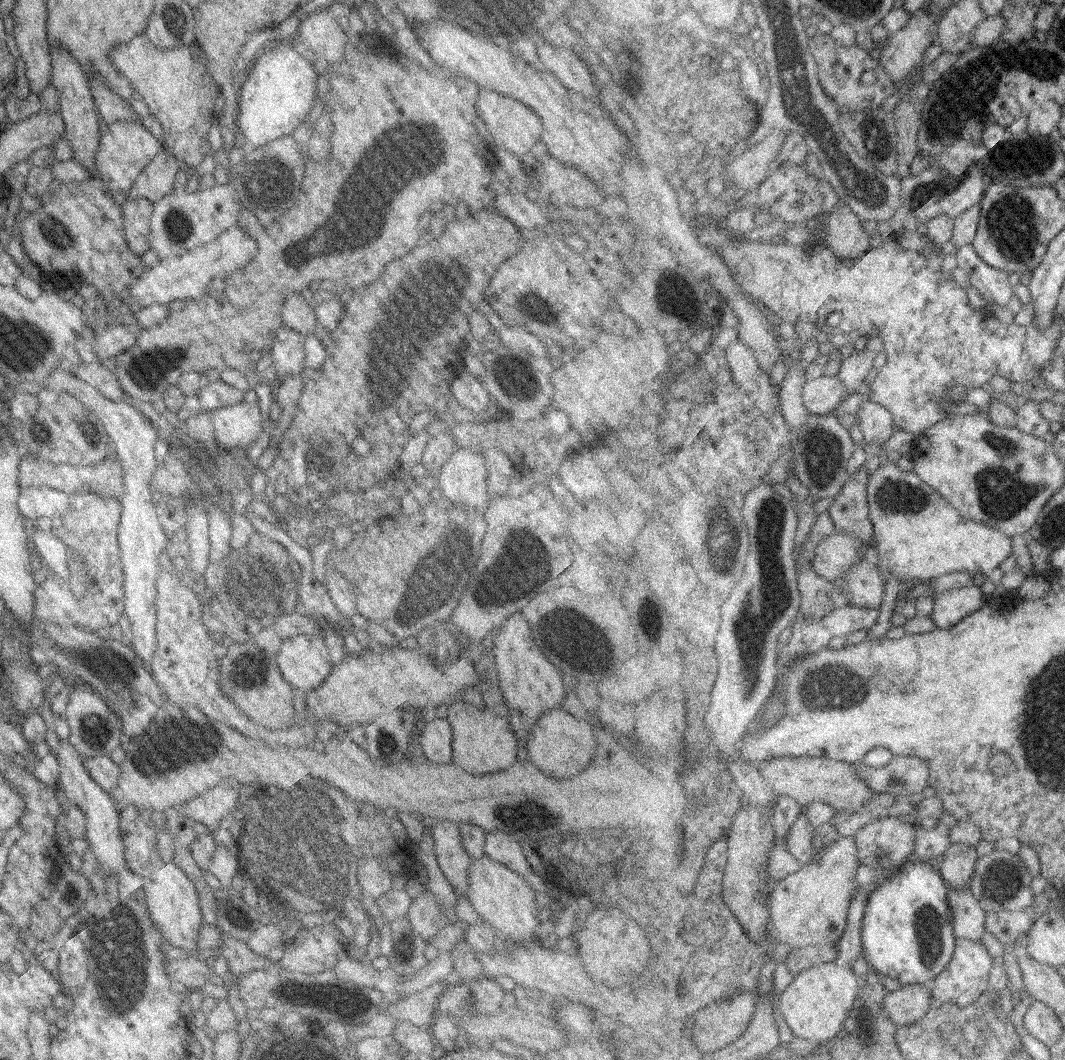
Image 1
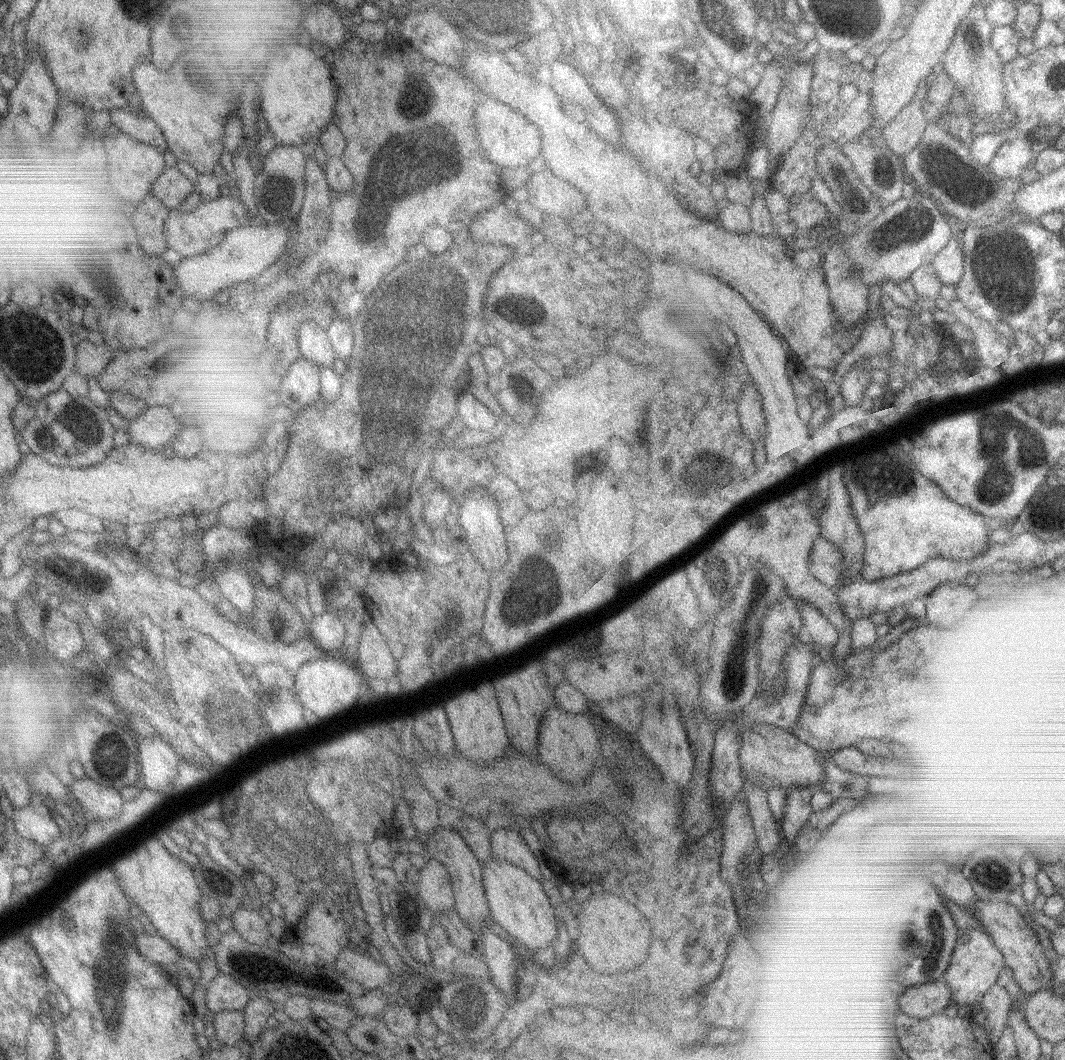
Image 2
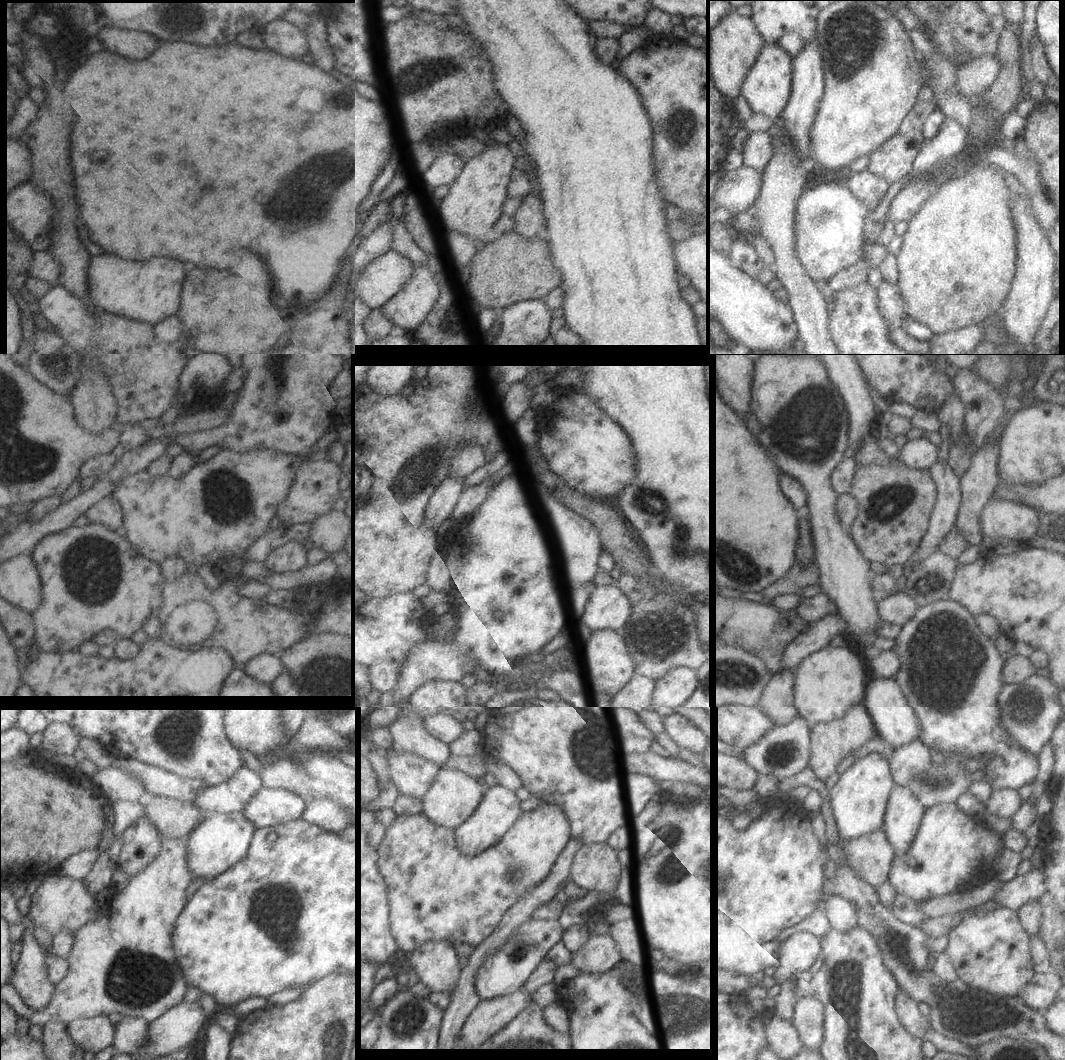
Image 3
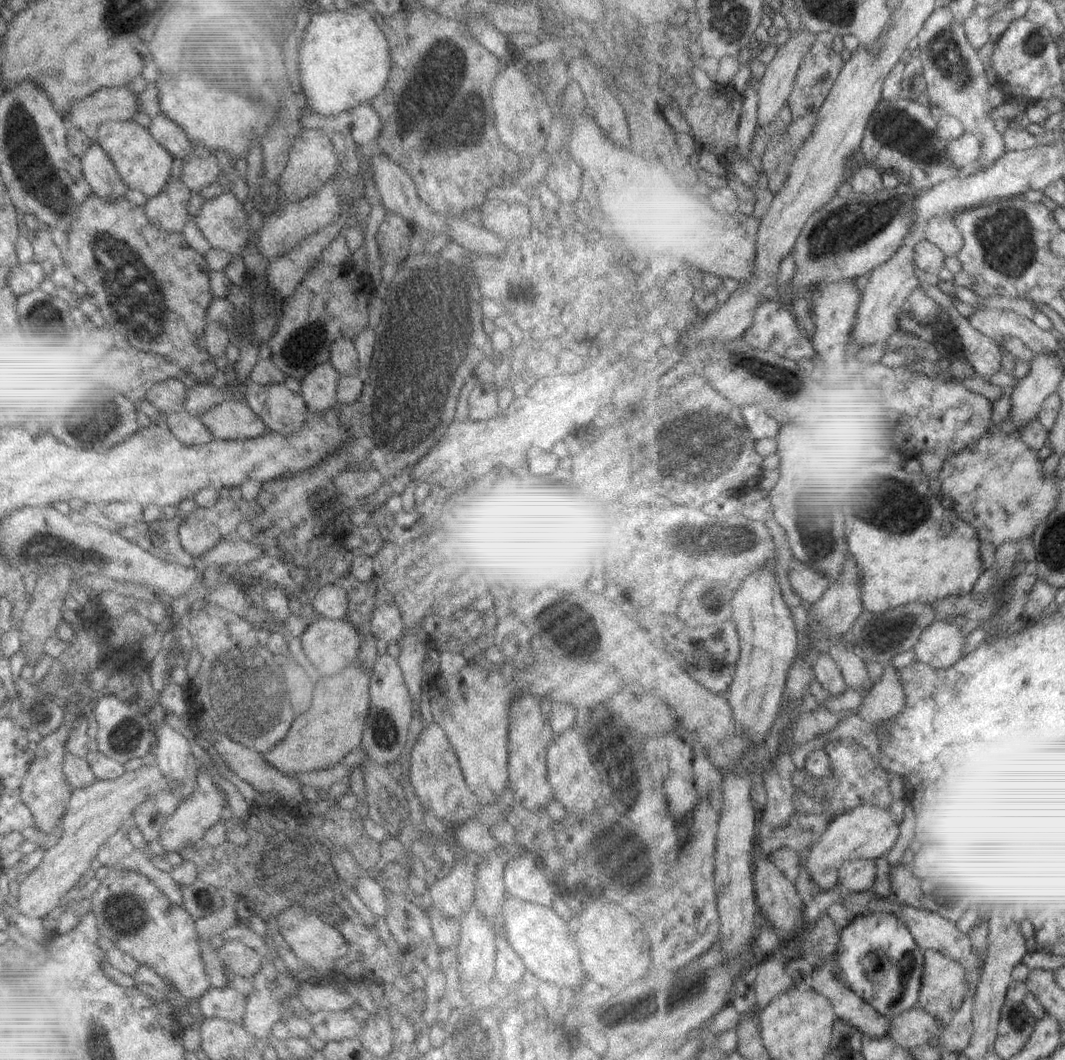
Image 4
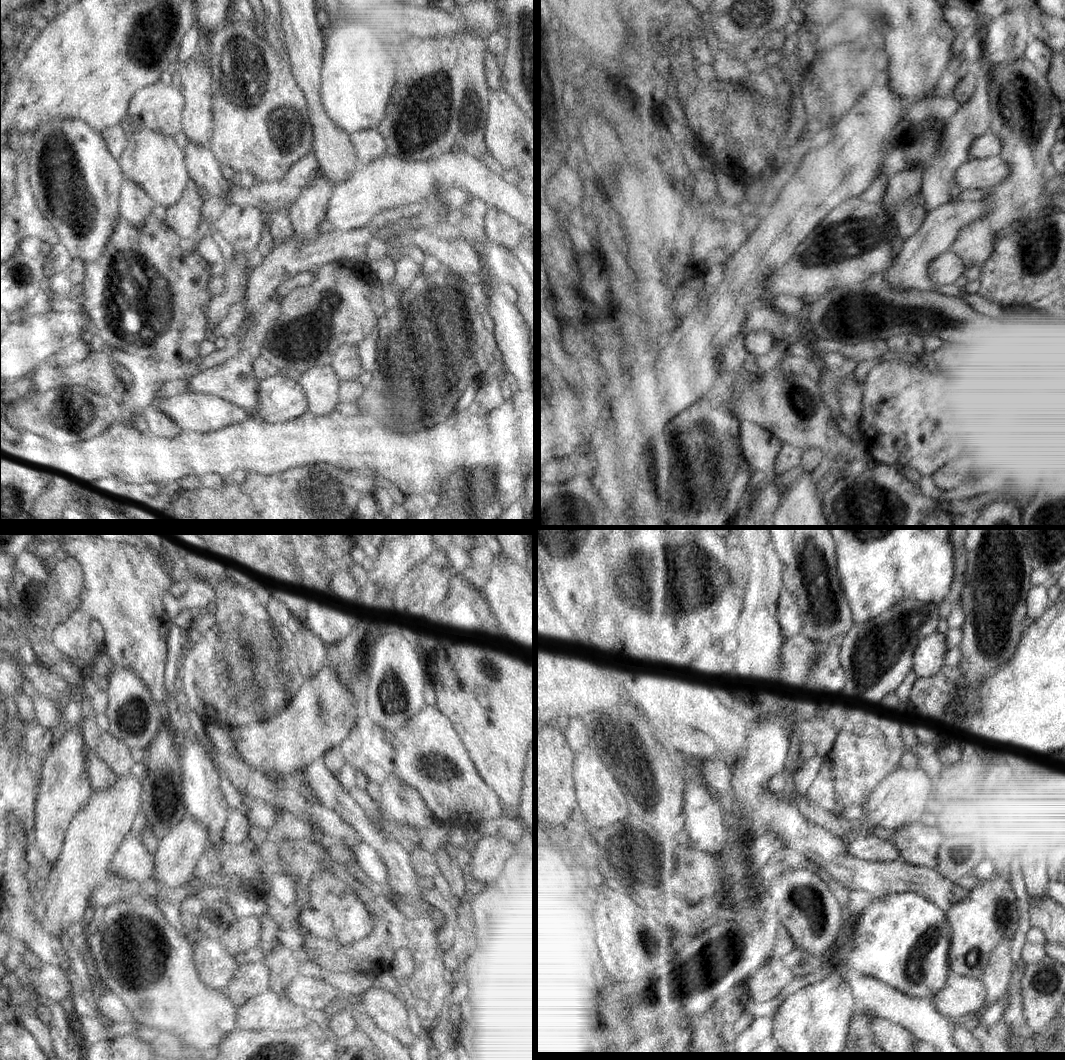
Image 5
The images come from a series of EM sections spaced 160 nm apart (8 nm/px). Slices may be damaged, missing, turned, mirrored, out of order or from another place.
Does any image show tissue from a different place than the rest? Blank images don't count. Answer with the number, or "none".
3

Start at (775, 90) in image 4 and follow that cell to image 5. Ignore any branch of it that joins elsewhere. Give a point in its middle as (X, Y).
(855, 24)

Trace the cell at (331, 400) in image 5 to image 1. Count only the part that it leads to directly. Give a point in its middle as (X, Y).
(286, 351)

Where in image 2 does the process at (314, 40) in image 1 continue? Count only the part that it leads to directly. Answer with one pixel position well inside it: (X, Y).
(321, 21)

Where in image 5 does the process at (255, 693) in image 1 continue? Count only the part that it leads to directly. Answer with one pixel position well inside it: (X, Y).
(309, 649)

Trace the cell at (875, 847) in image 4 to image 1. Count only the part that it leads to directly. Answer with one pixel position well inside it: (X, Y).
(811, 908)

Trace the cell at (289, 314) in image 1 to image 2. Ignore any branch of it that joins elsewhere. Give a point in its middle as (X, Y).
(314, 345)

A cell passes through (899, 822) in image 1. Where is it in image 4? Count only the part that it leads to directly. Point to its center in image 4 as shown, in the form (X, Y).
(861, 875)

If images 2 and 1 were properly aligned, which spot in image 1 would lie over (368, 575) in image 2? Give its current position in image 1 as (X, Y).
(358, 552)

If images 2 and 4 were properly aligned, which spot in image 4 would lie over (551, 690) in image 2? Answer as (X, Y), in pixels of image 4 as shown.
(545, 696)

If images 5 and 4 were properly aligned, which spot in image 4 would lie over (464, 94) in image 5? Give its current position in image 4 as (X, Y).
(480, 83)

